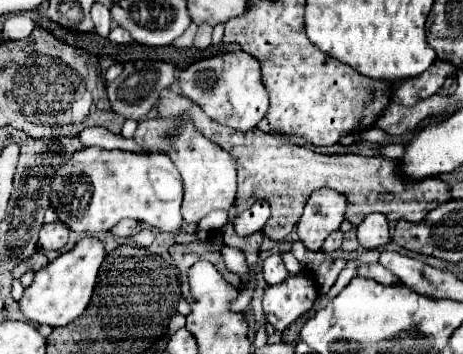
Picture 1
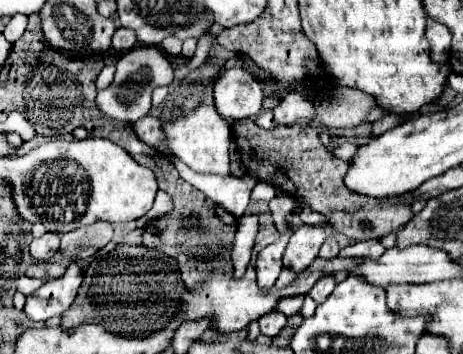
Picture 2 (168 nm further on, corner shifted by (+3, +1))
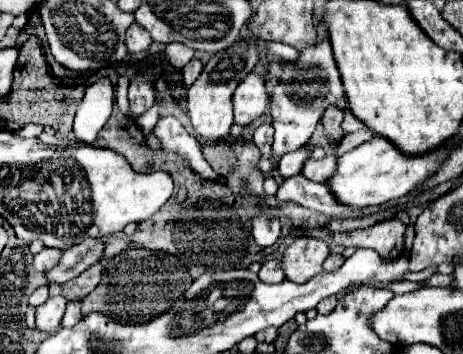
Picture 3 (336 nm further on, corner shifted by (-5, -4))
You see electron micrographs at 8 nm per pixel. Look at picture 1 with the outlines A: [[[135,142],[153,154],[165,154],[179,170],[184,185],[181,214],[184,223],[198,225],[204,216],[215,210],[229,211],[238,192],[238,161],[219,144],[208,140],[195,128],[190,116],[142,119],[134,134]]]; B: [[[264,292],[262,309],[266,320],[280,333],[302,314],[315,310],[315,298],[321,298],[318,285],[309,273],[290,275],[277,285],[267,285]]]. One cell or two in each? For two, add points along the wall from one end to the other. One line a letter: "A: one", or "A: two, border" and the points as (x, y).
A: one
B: one

